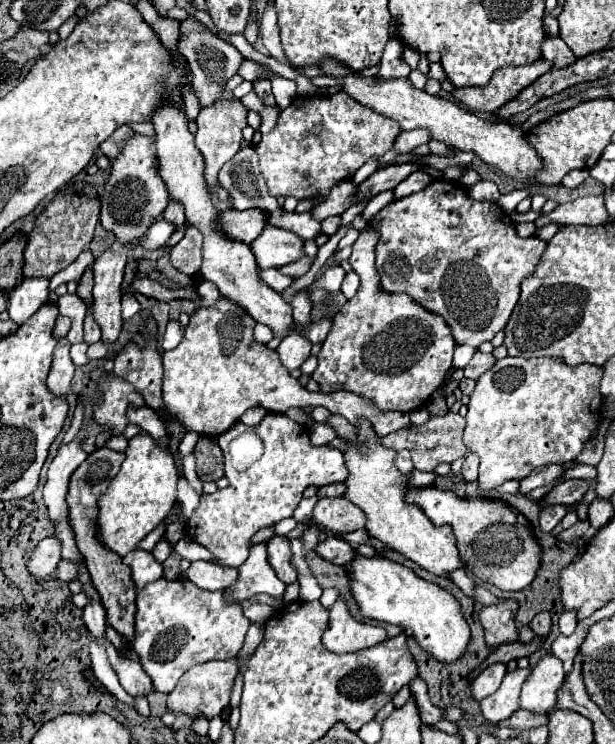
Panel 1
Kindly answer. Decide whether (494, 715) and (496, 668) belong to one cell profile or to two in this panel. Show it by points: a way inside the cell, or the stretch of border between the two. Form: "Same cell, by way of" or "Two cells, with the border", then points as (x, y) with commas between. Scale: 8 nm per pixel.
Two cells, with the border (480, 702), (484, 698), (487, 698), (489, 695), (495, 693), (497, 689), (499, 689), (503, 677), (508, 673)

